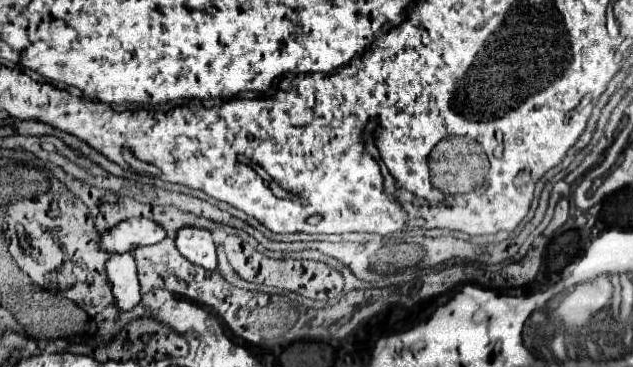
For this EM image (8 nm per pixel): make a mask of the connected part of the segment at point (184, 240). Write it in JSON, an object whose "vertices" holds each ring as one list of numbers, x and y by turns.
{"vertices":[[183,227,177,233,177,249,179,253,195,265,201,265,209,271,217,269,217,245,213,237,205,229,197,227]]}

